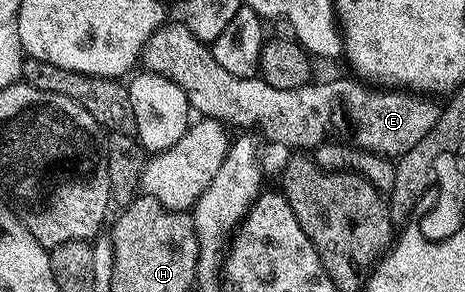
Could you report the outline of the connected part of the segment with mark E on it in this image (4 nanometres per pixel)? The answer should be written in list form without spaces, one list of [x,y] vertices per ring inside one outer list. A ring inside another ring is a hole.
[[[167,23],[163,25],[148,44],[145,45],[143,54],[143,65],[148,72],[158,73],[167,79],[175,87],[179,87],[187,95],[190,110],[201,117],[210,117],[224,123],[226,126],[233,125],[257,125],[261,121],[261,129],[277,145],[286,145],[289,151],[312,151],[326,140],[329,125],[341,125],[346,121],[349,129],[354,133],[356,144],[362,149],[372,153],[384,153],[390,159],[396,159],[401,154],[411,151],[431,127],[439,119],[442,111],[440,104],[436,105],[432,96],[421,91],[410,91],[405,87],[374,87],[361,79],[354,79],[352,76],[341,77],[338,81],[325,81],[322,85],[310,83],[298,89],[280,89],[271,87],[260,76],[236,77],[231,71],[219,67],[215,63],[215,55],[212,48],[206,42],[201,41],[184,23]]]

